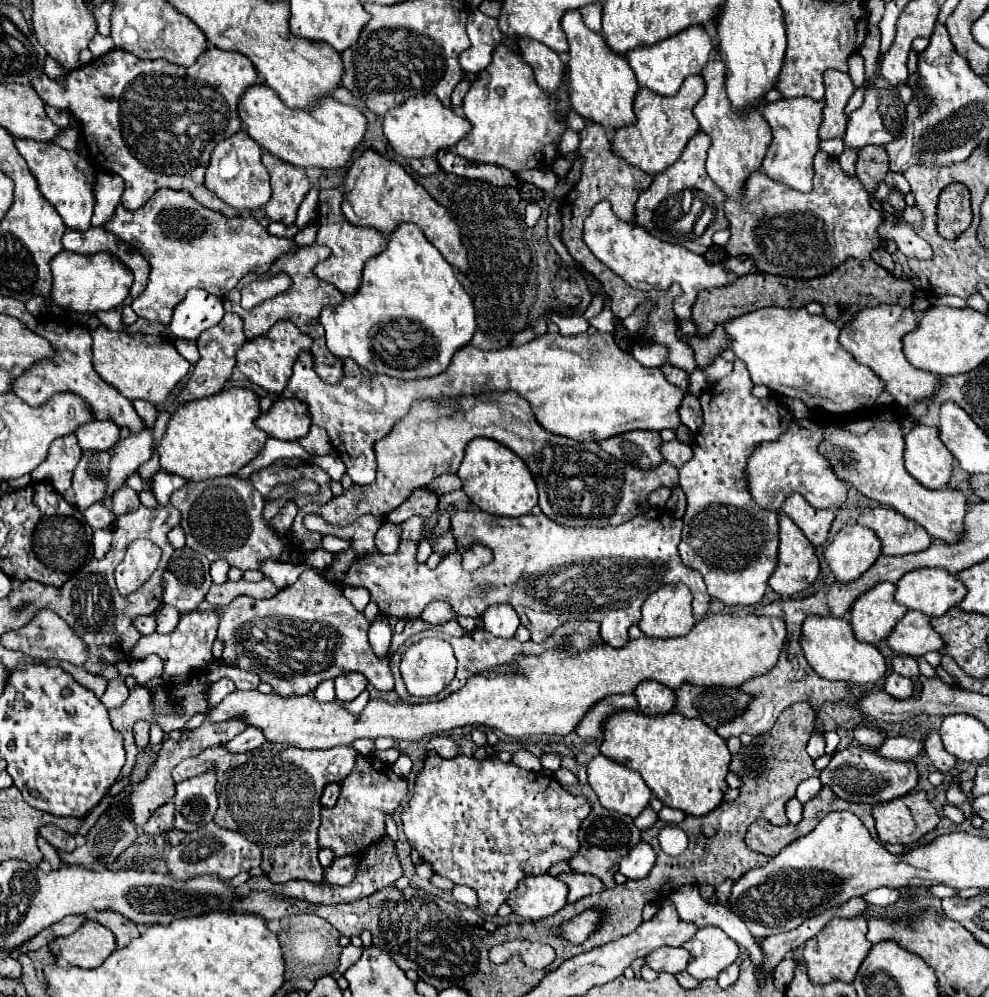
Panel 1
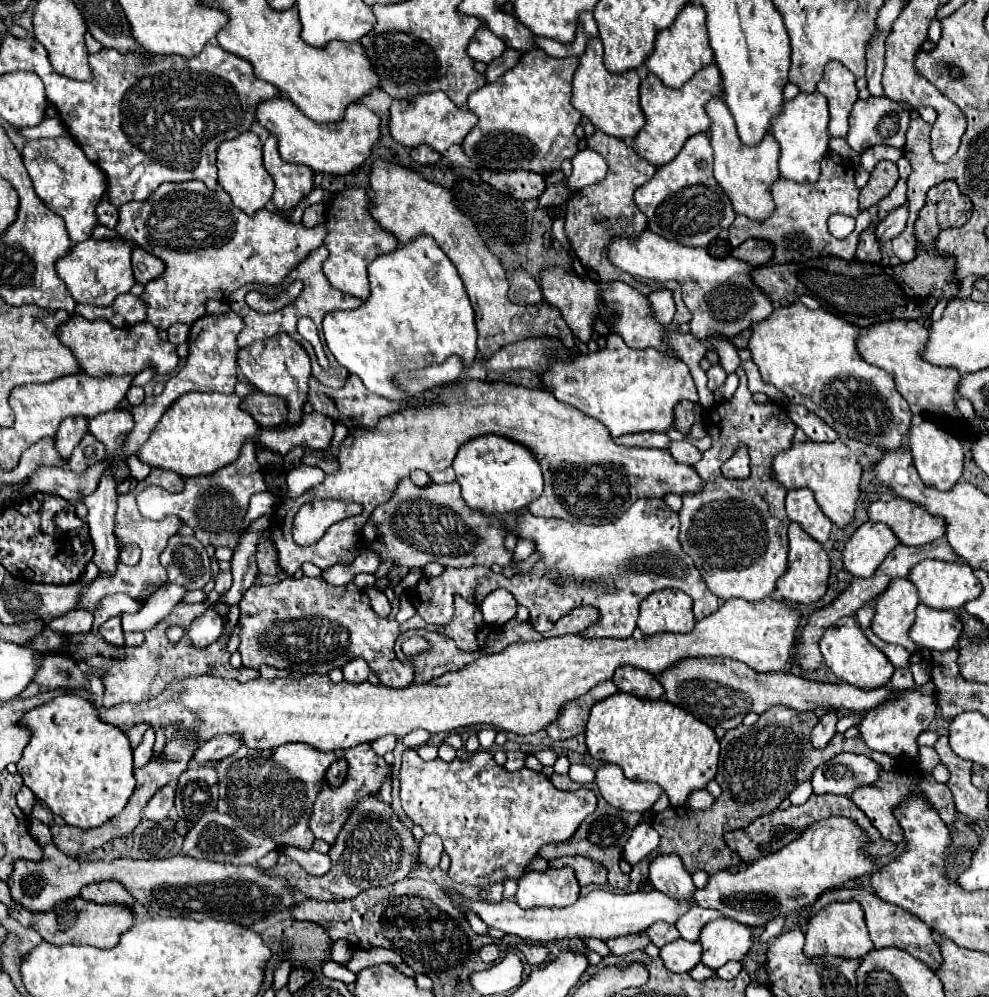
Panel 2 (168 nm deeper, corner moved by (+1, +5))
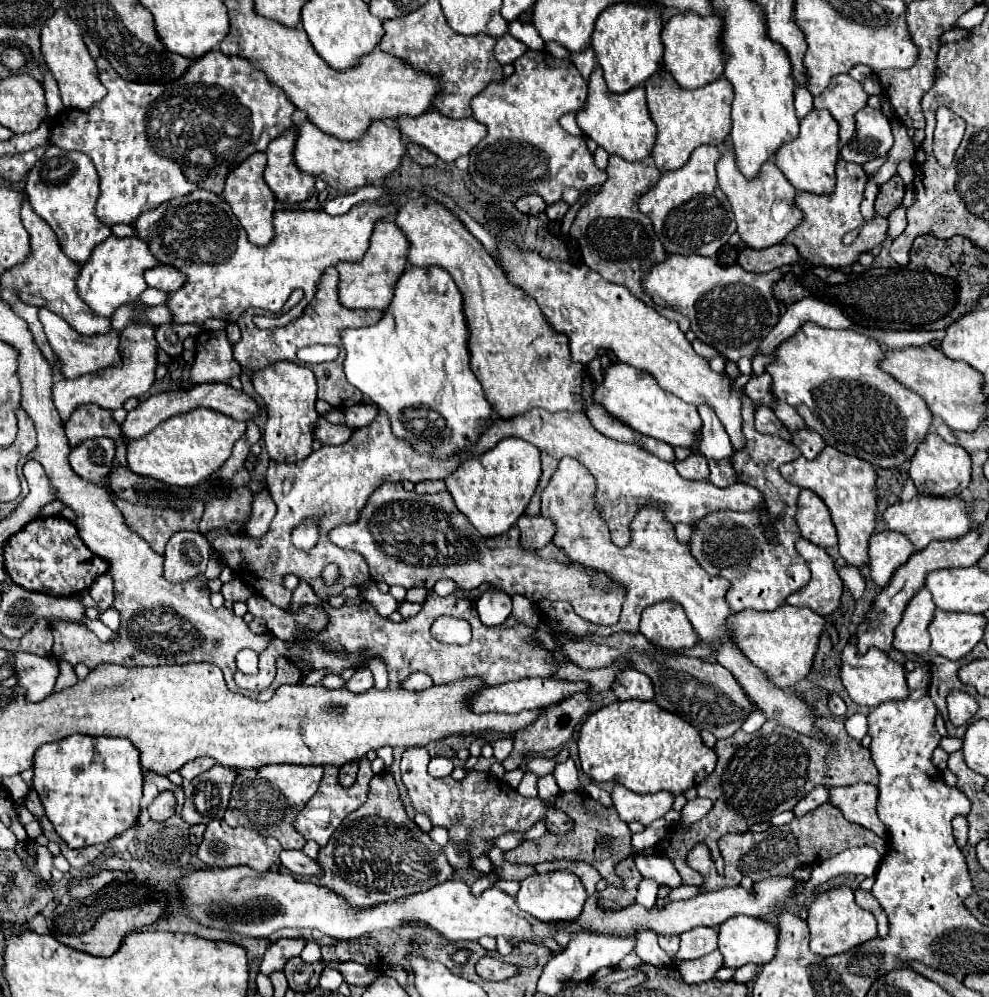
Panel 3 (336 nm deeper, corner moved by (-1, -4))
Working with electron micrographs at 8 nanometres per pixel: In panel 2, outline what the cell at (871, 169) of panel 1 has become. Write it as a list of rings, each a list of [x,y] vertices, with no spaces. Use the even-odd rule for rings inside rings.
[[[889,160],[879,162],[875,166],[875,170],[871,172],[871,180],[861,190],[859,210],[867,210],[867,208],[875,206],[881,198],[885,198],[893,190],[897,180],[899,180],[899,174],[897,174],[895,162],[889,162]]]

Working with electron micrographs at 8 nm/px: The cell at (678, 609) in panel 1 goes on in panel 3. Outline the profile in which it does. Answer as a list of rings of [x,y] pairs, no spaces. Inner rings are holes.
[[[669,601],[649,605],[641,615],[639,631],[649,643],[667,651],[693,647],[697,643],[697,633],[693,631],[683,607]]]

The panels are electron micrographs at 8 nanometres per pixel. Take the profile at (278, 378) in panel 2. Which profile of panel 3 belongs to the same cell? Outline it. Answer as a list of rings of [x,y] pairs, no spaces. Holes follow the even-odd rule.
[[[283,359],[281,363],[273,363],[273,367],[265,367],[265,371],[253,371],[251,383],[267,409],[263,439],[269,457],[279,463],[295,463],[305,459],[311,453],[313,427],[319,417],[315,411],[317,383],[313,371]]]

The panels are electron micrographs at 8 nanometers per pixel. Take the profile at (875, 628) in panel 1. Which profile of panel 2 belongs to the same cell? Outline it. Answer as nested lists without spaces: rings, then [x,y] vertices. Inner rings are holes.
[[[907,578],[891,582],[891,586],[877,596],[873,632],[891,644],[899,644],[909,652],[915,650],[915,642],[909,638],[909,630],[915,622],[915,608],[919,604],[919,592]]]

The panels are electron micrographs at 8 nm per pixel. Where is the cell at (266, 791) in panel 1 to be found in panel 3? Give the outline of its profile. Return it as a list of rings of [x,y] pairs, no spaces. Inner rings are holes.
[[[281,763],[281,767],[237,771],[223,821],[227,825],[243,825],[255,829],[265,837],[275,837],[283,849],[303,849],[305,839],[297,833],[293,823],[305,803],[315,795],[321,777],[323,767],[293,767],[293,763]]]

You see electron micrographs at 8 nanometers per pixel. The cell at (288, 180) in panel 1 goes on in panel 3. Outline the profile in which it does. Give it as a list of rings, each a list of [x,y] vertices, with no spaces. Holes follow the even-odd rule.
[[[295,127],[273,139],[267,147],[269,161],[265,167],[265,181],[277,201],[285,205],[307,201],[315,191],[315,177],[299,171],[293,161],[293,143]]]

